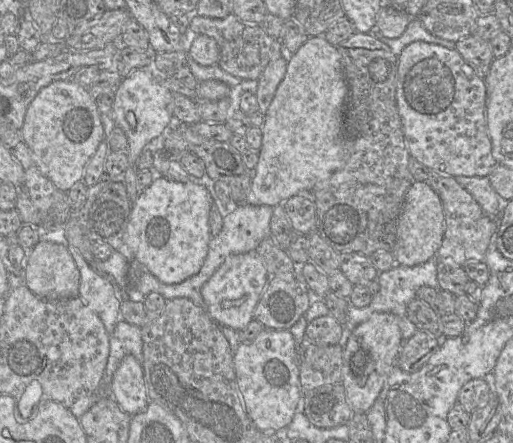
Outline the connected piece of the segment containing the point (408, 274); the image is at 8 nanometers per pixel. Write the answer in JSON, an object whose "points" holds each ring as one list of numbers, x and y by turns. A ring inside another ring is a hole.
{"points":[[434,257,422,264,415,265,415,266,405,266,405,265,395,264,390,270,380,273,377,279,380,285,380,289,376,294,373,295,369,305,363,308,357,308,354,305,352,305,352,303,350,303,349,301,347,321,344,324,342,324,343,334,341,337,341,344,343,345,343,351,344,351,344,345,347,341,348,336,352,332,352,330,359,324,368,320,374,313,377,313,377,312,389,312,396,315,399,319,399,326,401,329,403,344,404,342,409,340,414,335,414,333,417,332,417,328,407,317,407,304,412,299,417,298,416,292,420,287,428,286,428,287,439,289,438,279,437,279,437,258]]}

